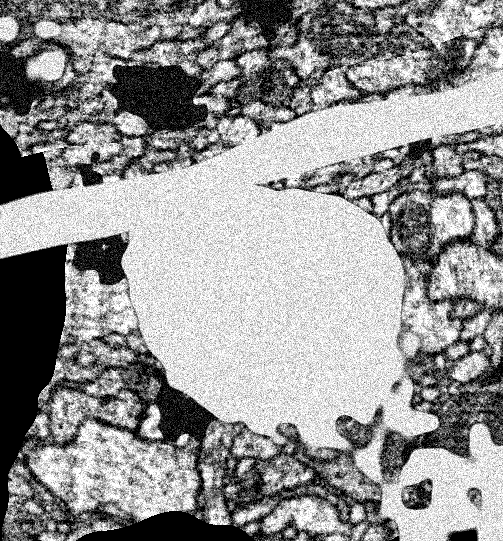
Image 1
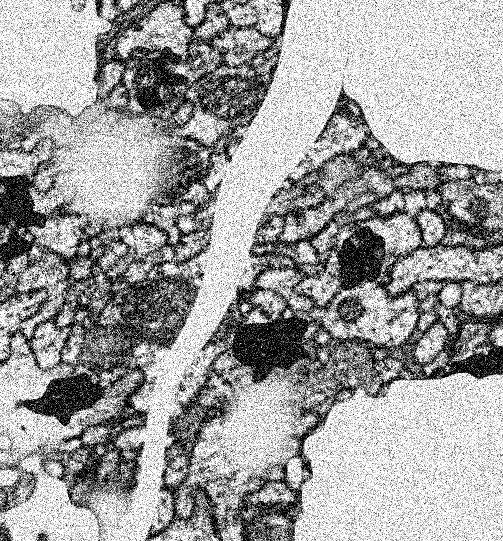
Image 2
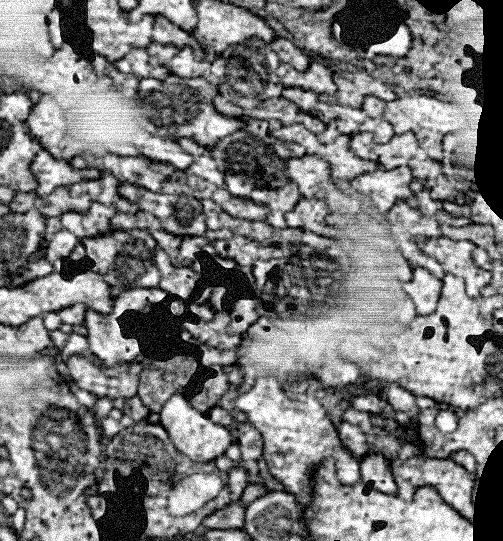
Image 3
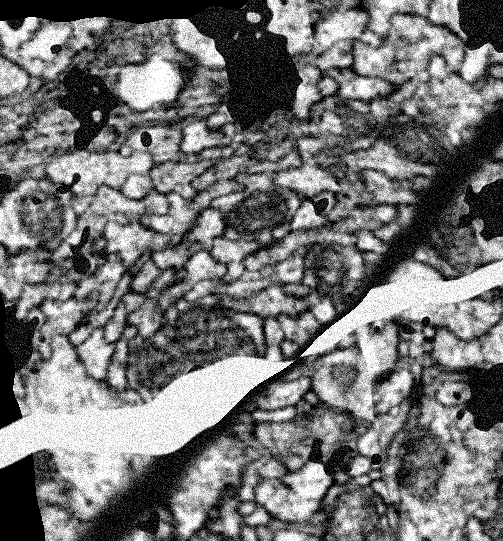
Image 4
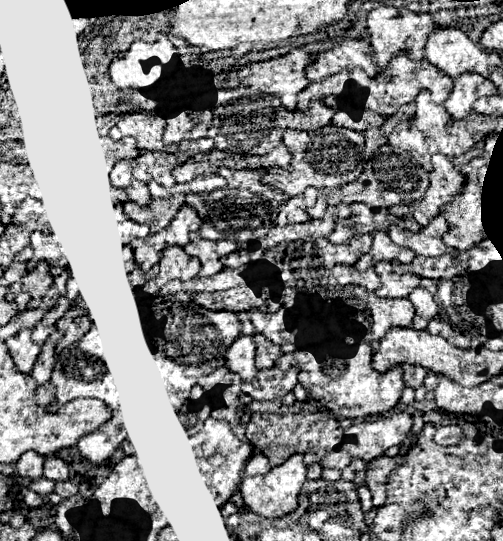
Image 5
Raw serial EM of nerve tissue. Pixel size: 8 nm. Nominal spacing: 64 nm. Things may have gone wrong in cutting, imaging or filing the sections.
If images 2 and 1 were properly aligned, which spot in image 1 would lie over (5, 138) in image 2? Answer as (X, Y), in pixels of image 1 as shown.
(119, 11)

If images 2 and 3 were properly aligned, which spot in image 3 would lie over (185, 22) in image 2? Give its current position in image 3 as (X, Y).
(200, 21)

